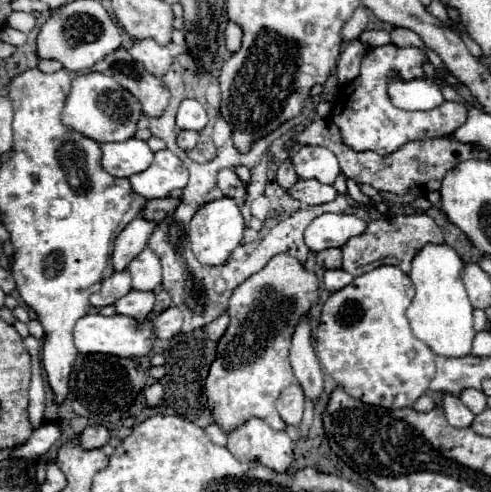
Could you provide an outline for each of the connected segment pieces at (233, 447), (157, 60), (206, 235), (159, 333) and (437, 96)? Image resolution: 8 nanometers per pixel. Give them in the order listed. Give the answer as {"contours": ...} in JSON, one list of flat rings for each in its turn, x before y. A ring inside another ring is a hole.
{"contours":[[[248,418,232,430,226,448,242,462,256,460,276,472,286,472,294,460,288,434,272,430,262,418]],[[134,40,132,46,128,48,128,54,144,64,144,68,150,72,150,74,156,74,156,76,164,76,168,66,172,64,172,54,166,46,160,46,156,44,154,40]],[[220,198,220,200,200,206,200,210,194,214,190,222,192,252,202,264,210,264,210,266,224,264,230,252,242,242,242,234,244,234,244,218,232,198]],[[174,306,164,310,154,322,154,336,158,340,172,340,182,328,182,314]],[[392,80,388,86,388,94,392,104,402,110,432,110,440,106,440,102,444,102,440,88,432,80]]]}

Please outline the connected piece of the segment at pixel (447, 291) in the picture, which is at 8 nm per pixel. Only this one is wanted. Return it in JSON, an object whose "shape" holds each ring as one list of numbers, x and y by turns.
{"shape":[[428,244,412,260,412,284,416,296,406,312,414,336,422,340,434,354,448,358,462,358,470,354,474,328,472,328,472,304,468,302,462,284,464,262,448,244]]}

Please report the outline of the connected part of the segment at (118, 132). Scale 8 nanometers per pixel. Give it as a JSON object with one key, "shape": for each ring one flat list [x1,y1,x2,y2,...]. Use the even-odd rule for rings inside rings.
{"shape":[[90,72,90,74,80,74,72,80,72,90,64,106,62,122,70,130,76,130,86,138,104,144,104,142,122,142,132,138,140,114,142,114,140,102,136,102,136,98,126,88,122,88,112,76]]}

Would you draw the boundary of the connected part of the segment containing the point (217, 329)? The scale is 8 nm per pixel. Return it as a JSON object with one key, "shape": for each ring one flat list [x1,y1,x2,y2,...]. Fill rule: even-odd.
{"shape":[[222,314,220,318,216,318,214,322,210,322,210,324,206,326,206,332,208,332,208,336,210,336,214,342,218,342,218,340,224,336,226,328,228,328,228,314]]}

